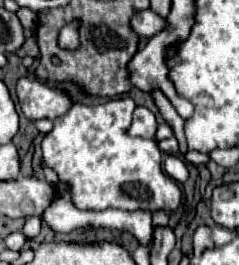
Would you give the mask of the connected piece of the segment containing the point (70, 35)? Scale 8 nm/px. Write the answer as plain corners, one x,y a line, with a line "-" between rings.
73,20
69,24
65,24
59,32
59,46
61,48
67,48
67,50
75,50
81,46
79,42
79,28
81,28
81,22
79,20

